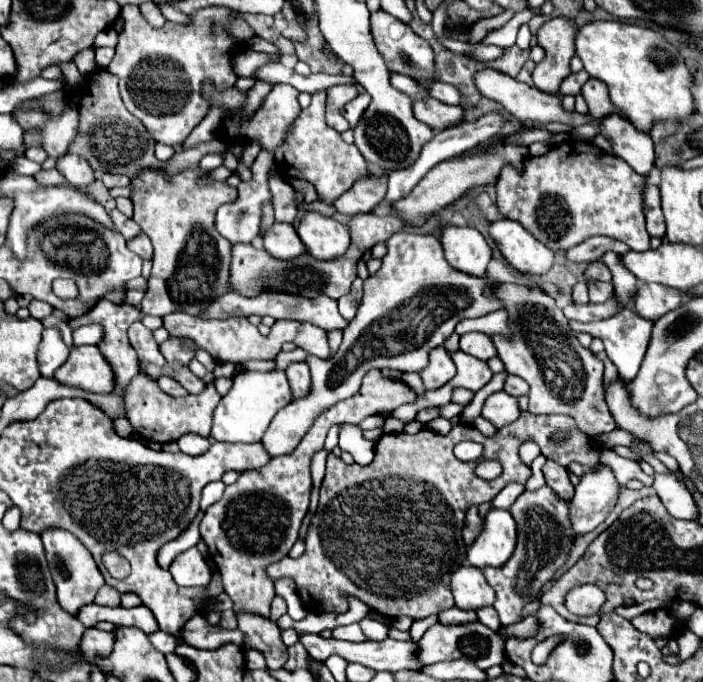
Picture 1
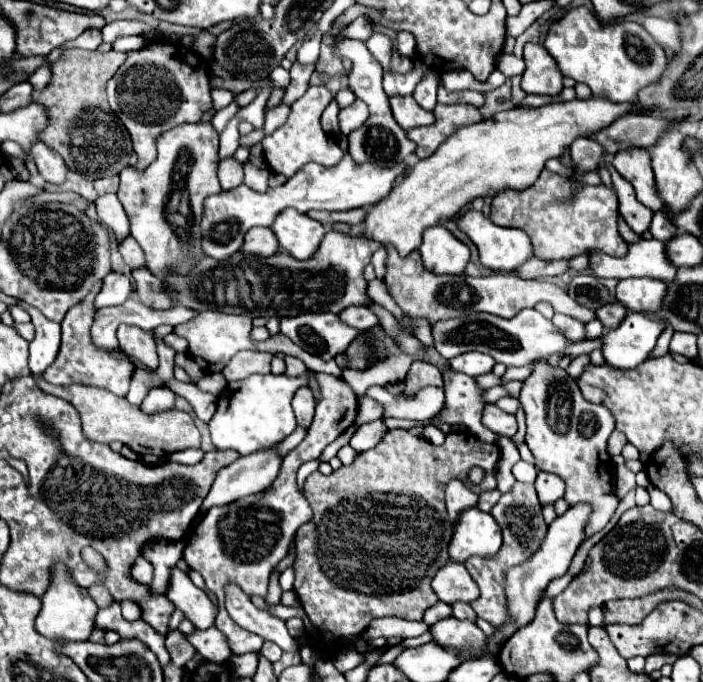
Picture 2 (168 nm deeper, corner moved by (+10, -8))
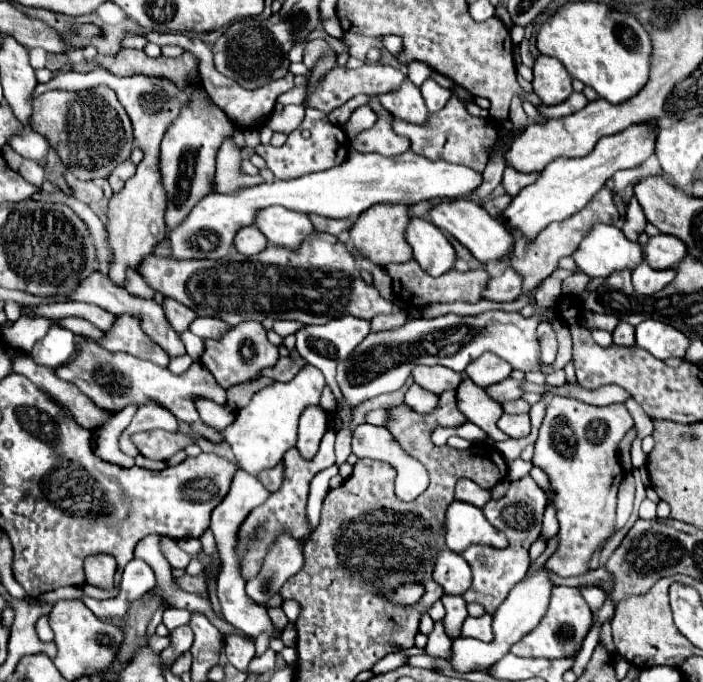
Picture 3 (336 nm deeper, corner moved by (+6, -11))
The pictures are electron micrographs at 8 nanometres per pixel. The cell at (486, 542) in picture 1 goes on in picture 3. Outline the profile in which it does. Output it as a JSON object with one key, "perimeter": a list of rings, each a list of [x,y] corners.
{"perimeter":[[[453,501],[447,509],[447,547],[455,553],[463,553],[471,545],[485,547],[507,547],[505,533],[495,529],[483,515],[481,509]]]}

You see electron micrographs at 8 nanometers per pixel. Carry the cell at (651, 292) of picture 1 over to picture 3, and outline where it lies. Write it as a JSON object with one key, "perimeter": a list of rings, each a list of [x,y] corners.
{"perimeter":[[[641,263],[633,271],[633,287],[639,295],[653,295],[653,293],[661,291],[673,279],[675,279],[675,269],[657,271],[657,269],[649,267],[647,263]]]}

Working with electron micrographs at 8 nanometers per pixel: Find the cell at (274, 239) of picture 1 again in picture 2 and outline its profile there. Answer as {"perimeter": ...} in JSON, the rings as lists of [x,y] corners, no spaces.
{"perimeter":[[[251,228],[245,234],[241,250],[249,254],[257,254],[257,256],[271,256],[271,252],[277,252],[279,248],[271,228]]]}

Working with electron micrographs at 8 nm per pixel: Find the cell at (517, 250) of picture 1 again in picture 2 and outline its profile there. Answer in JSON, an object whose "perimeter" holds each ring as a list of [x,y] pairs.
{"perimeter":[[[467,210],[465,214],[455,218],[455,224],[459,226],[461,232],[465,232],[471,242],[477,246],[479,252],[479,260],[485,268],[491,268],[495,272],[513,272],[517,270],[525,260],[529,260],[531,254],[531,244],[529,238],[525,236],[525,232],[521,230],[513,230],[513,228],[501,228],[497,224],[493,224],[483,212],[479,210]]]}

